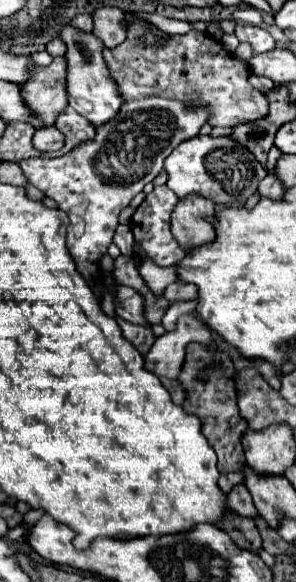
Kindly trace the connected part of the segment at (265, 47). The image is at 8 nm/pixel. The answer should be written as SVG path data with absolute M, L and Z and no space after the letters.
M236 24L236 26L240 26L240 42L248 42L254 48L254 54L270 52L276 48L274 38L266 30L250 24Z

